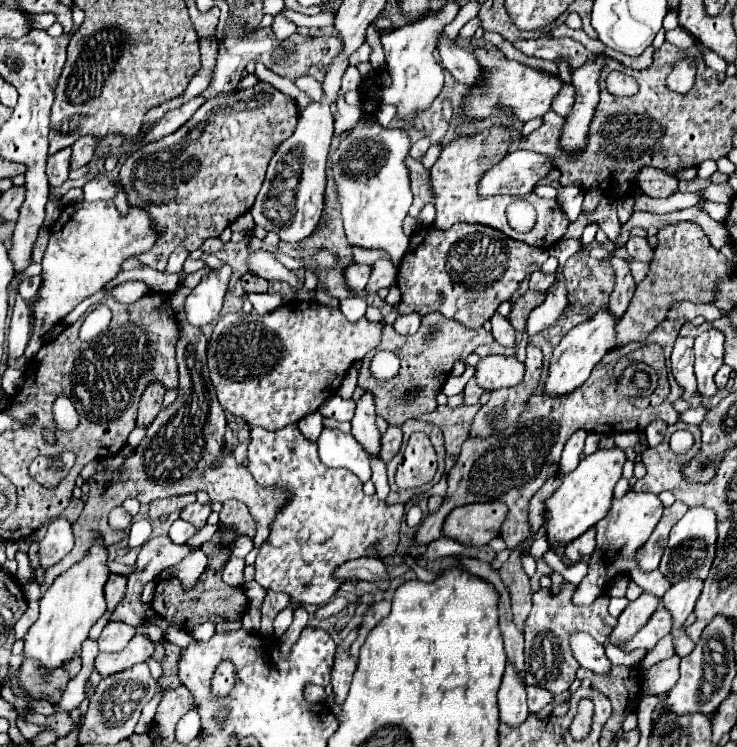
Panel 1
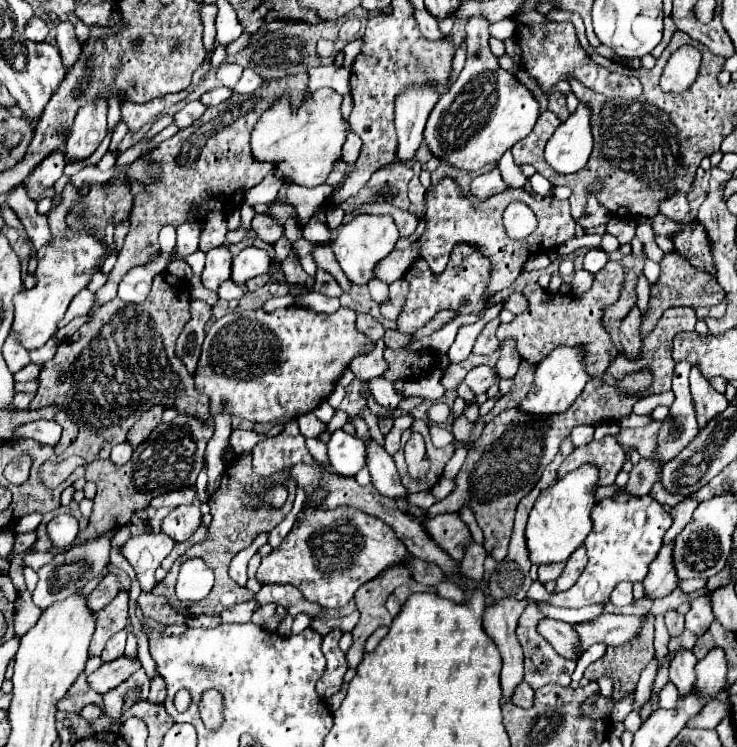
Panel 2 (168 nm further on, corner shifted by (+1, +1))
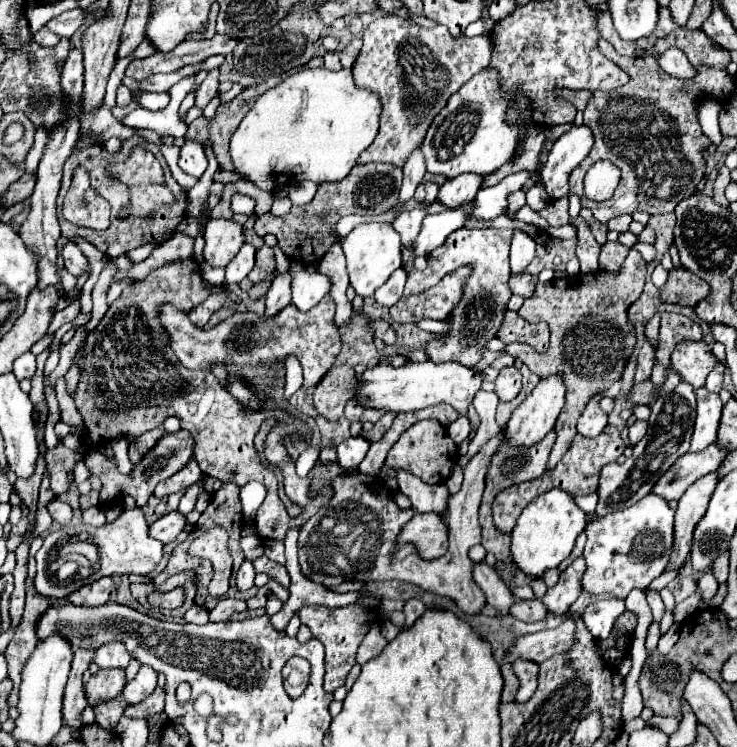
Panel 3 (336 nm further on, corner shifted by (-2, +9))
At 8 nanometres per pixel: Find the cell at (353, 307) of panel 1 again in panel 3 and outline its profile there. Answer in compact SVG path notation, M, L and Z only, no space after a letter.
M291 263L289 269L291 275L291 295L293 295L293 305L301 311L307 311L311 307L315 307L319 303L319 299L323 299L329 289L331 289L331 281L329 277L321 275L321 273L309 273L303 265L299 263Z

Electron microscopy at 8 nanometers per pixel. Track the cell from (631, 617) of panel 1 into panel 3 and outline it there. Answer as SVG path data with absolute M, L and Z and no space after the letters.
M717 473L703 475L679 499L679 507L675 513L675 545L673 545L669 569L681 567L685 563L685 559L689 557L693 531L707 511L715 485L717 485Z

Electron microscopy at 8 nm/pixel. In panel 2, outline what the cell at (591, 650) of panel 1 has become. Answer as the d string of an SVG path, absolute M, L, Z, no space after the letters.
M544 619L538 627L538 631L544 635L544 639L548 639L552 643L552 647L566 659L574 659L578 661L582 655L580 649L580 637L574 629L574 625L564 623L564 621L556 621L556 619Z

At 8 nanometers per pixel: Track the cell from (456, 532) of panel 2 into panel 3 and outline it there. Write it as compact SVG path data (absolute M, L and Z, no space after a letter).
M415 513L397 537L399 545L411 543L421 559L437 559L447 551L447 523L441 515Z

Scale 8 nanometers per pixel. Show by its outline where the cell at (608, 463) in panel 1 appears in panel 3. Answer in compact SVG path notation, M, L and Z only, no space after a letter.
M551 489L535 497L517 519L511 531L511 559L519 571L531 579L541 579L547 569L559 567L573 551L577 535L585 529L585 513L573 503L573 497L561 489Z

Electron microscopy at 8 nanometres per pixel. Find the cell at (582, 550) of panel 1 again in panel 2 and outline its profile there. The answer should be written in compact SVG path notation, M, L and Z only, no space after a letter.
M580 545L580 547L570 555L570 559L566 561L566 567L564 567L562 575L556 579L556 591L566 591L566 589L570 589L570 587L576 583L576 579L582 575L586 563L588 563L586 547Z

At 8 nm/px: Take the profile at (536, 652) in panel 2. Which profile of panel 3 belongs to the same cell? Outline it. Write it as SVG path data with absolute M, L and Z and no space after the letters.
M513 663L513 671L519 679L519 691L515 695L515 703L525 703L537 689L537 671L535 663Z

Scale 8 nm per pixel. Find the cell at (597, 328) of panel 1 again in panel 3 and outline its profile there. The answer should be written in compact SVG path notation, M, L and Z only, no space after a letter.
M551 375L549 379L541 379L539 385L533 389L531 395L525 397L525 401L513 411L507 427L505 427L505 439L511 447L533 447L539 441L543 441L543 437L555 427L557 415L563 407L565 401L565 385L563 385L563 377L561 375Z

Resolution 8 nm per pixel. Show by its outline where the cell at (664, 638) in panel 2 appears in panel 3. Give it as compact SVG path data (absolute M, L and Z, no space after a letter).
M647 589L645 595L647 595L647 603L649 603L651 611L653 611L653 619L659 621L659 619L663 617L663 613L665 613L665 605L663 605L663 601L661 601L661 597L659 597L659 591Z

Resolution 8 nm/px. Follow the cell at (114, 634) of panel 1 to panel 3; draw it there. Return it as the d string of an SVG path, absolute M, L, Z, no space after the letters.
M111 643L97 649L91 663L95 663L99 669L127 669L129 653L125 647L121 647L121 643Z

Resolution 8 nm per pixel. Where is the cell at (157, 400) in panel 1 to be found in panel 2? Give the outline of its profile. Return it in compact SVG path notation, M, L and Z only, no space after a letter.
M154 405L146 413L142 413L138 423L128 431L128 441L134 447L136 447L136 443L142 443L142 439L146 439L146 435L150 435L150 431L162 421L162 411L164 411L162 405Z

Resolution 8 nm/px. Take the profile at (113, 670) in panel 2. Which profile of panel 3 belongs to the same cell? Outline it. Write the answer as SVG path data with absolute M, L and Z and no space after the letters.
M99 671L85 685L85 697L91 707L99 701L111 701L121 695L125 685L125 671Z

